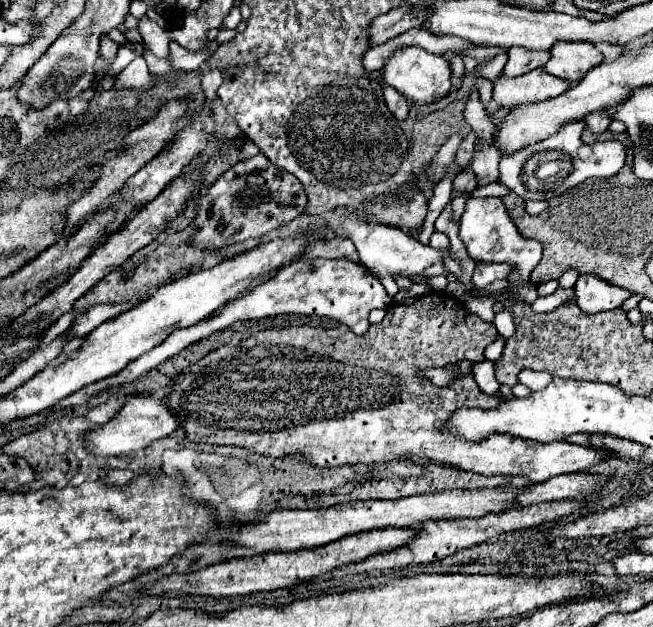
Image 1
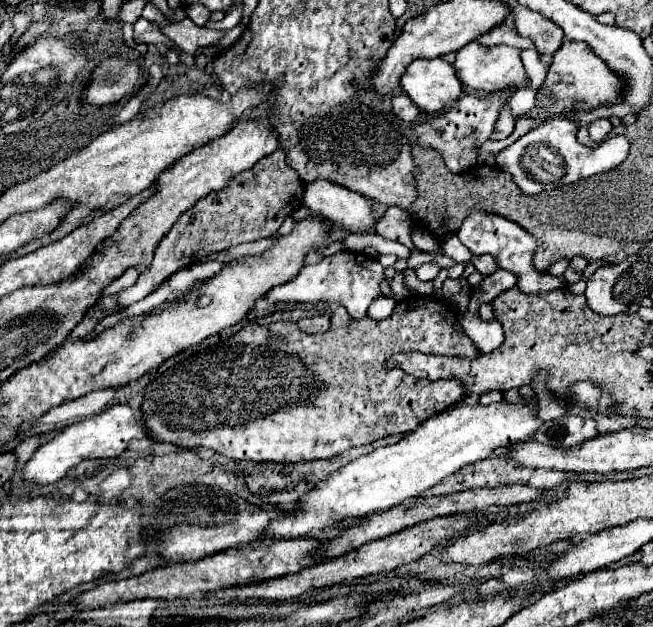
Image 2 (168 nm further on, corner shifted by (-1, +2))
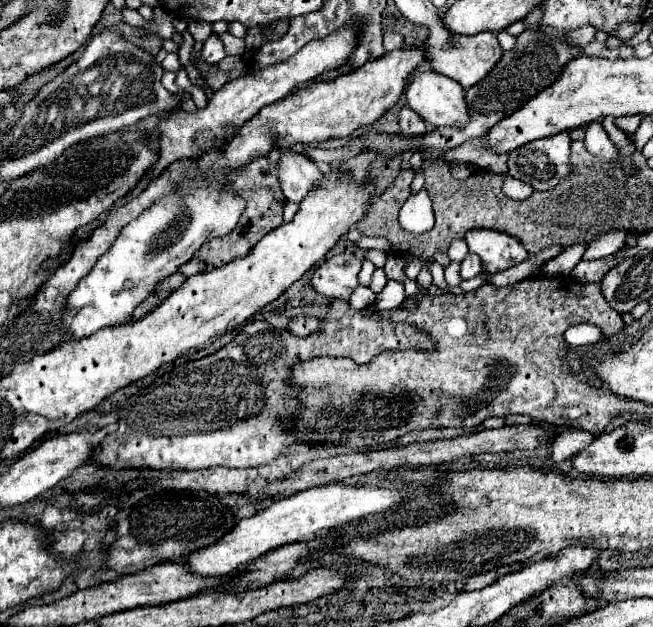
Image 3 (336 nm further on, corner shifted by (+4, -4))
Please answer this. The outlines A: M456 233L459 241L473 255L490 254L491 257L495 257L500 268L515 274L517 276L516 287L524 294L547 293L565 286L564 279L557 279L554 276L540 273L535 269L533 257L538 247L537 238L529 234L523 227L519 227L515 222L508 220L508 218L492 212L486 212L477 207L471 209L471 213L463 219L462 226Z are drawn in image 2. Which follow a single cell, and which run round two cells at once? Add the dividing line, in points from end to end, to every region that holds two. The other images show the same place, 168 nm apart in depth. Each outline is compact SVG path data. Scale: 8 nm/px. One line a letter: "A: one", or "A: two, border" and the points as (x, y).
A: one

